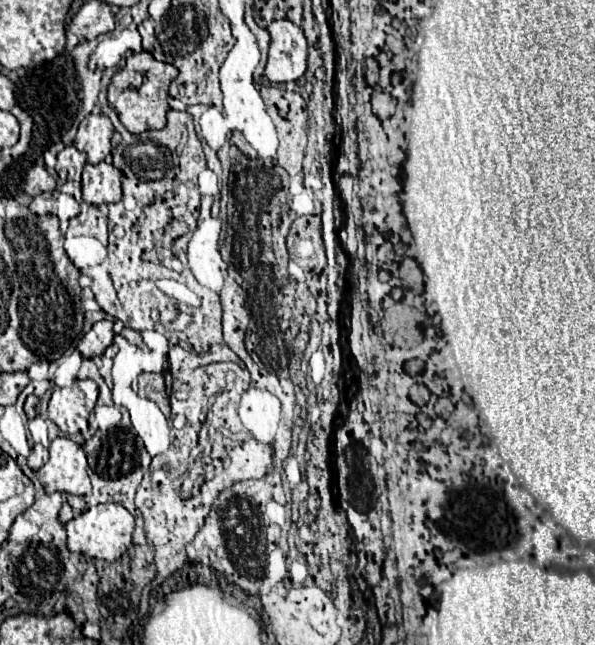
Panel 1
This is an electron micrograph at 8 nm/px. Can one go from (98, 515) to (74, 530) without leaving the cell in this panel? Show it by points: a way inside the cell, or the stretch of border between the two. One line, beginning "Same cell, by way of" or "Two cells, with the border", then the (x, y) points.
Same cell, by way of (75, 537), (71, 531)

